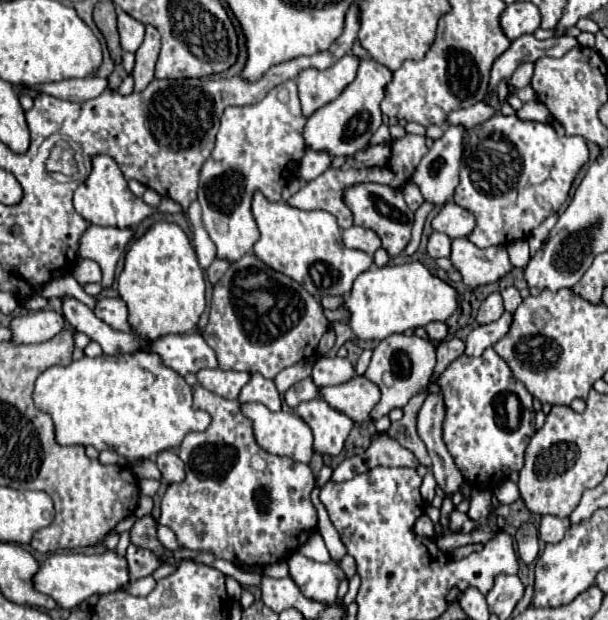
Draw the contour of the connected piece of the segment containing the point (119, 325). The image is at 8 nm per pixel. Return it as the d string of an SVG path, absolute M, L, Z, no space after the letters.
M119 297L99 299L99 303L95 307L95 315L117 331L131 331L131 325L127 321L127 305Z

